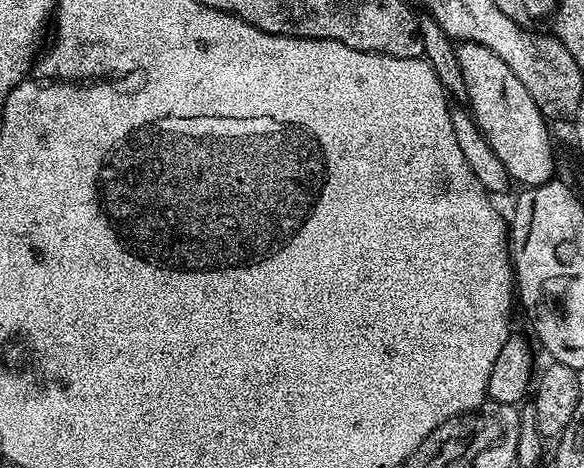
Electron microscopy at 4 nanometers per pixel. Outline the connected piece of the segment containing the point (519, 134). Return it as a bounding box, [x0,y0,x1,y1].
[456,40,557,188]

